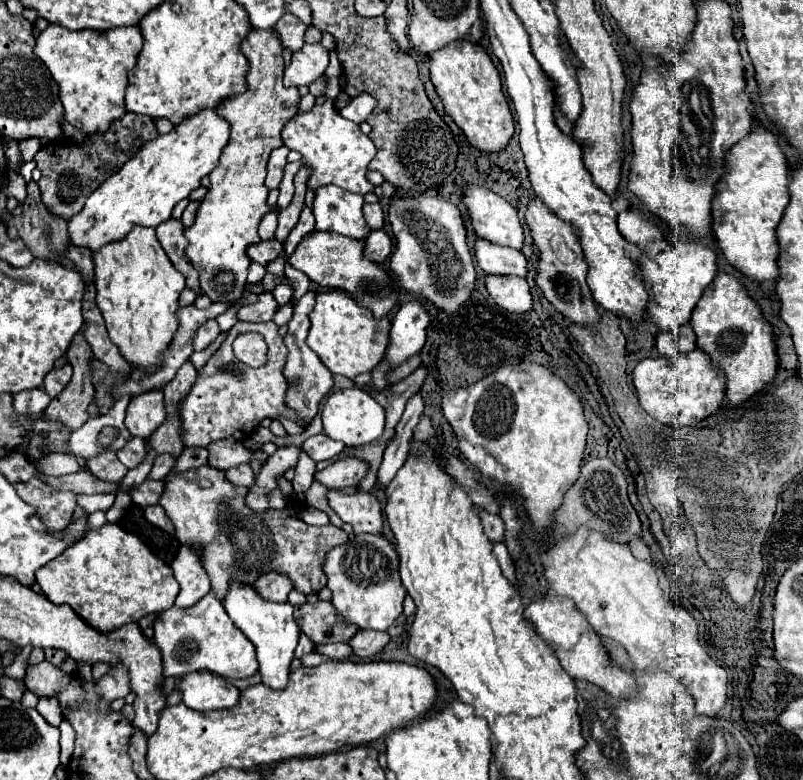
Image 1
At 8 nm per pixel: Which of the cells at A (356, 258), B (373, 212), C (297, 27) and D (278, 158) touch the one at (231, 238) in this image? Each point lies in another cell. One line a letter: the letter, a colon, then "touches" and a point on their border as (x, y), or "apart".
A: apart
B: apart
C: touches (279, 36)
D: touches (266, 167)

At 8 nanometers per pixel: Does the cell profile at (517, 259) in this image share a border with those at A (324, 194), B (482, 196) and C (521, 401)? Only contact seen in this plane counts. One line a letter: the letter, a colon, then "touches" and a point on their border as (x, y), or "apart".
A: apart
B: touches (497, 243)
C: apart

